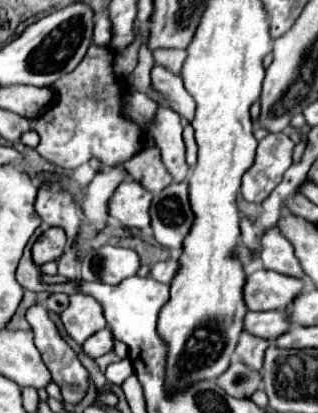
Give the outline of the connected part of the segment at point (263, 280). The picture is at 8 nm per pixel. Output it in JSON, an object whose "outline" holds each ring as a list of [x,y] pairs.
{"outline":[[[256,270],[246,280],[244,298],[250,310],[284,310],[296,300],[302,290],[302,278],[270,270]]]}

